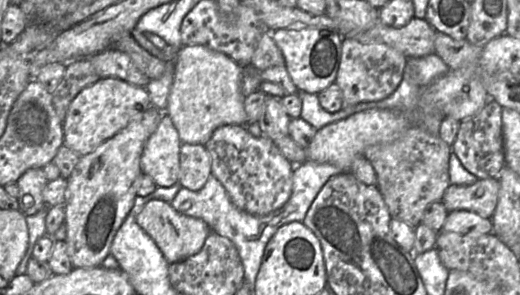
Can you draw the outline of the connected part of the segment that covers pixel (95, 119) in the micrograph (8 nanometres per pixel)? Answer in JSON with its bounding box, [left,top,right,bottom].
[63,77,151,156]

